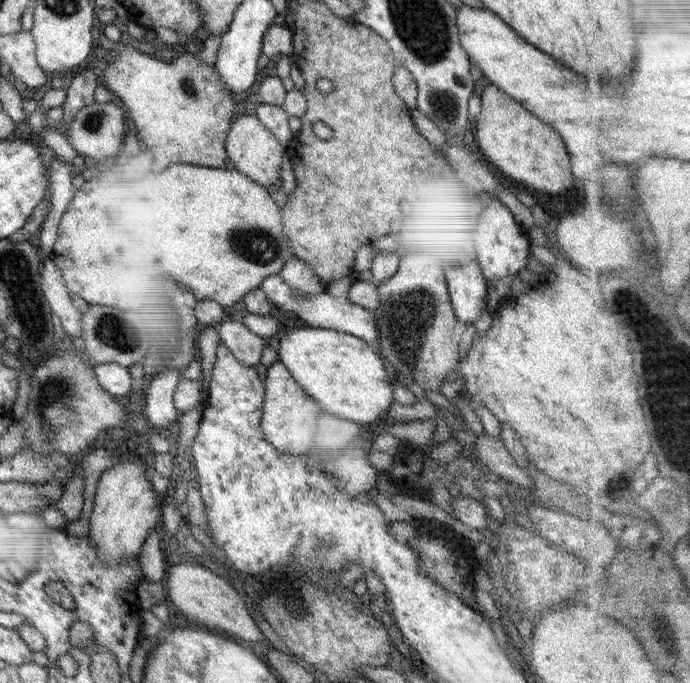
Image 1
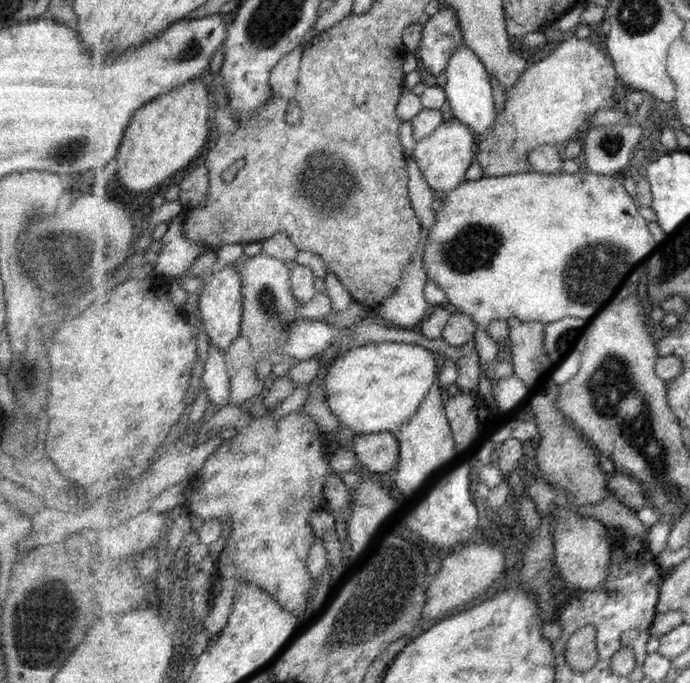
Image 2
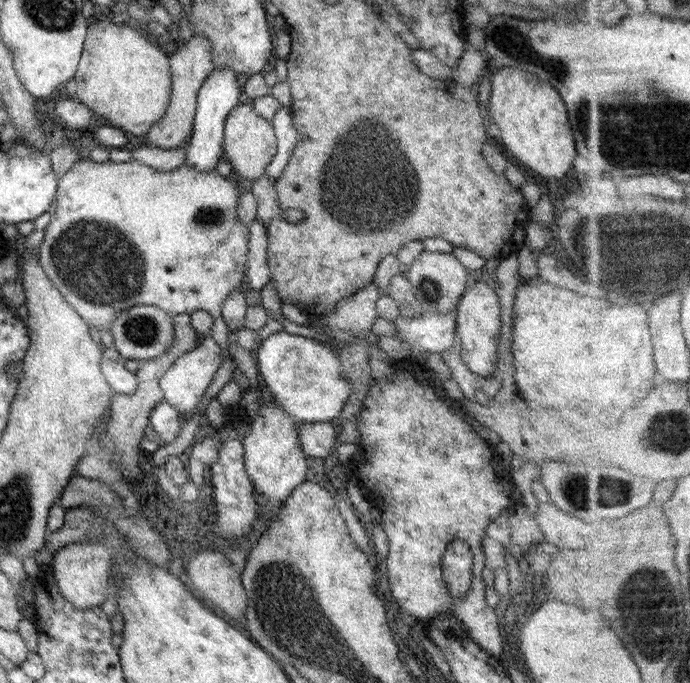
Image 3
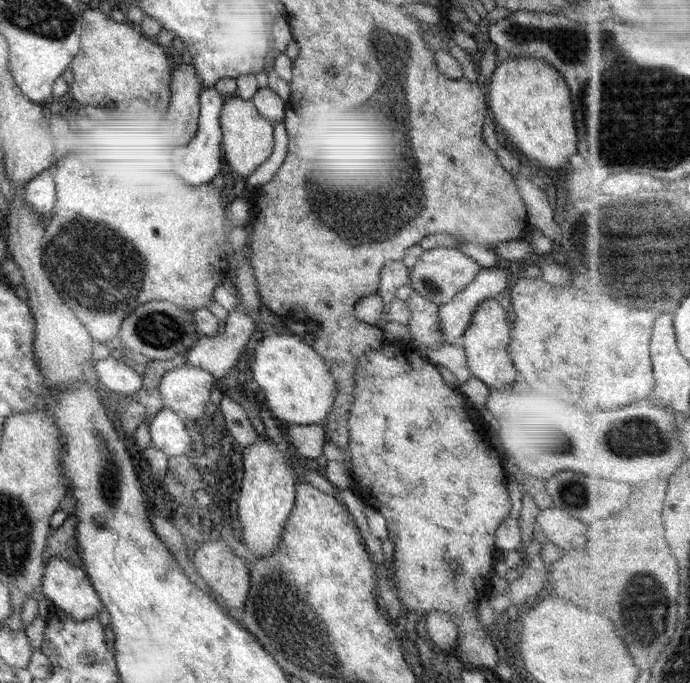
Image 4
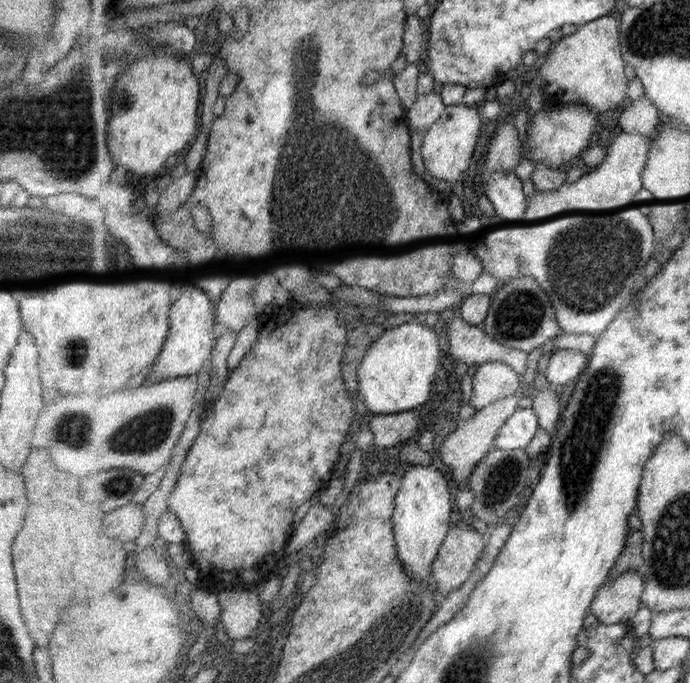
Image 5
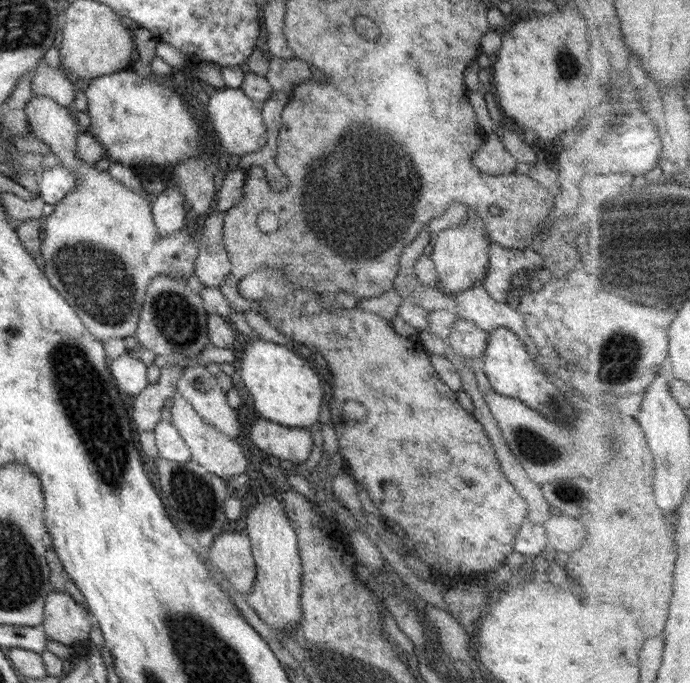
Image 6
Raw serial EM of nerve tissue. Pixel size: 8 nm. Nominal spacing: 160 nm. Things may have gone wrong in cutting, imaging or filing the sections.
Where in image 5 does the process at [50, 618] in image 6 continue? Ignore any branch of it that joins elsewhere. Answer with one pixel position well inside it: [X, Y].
[617, 603]

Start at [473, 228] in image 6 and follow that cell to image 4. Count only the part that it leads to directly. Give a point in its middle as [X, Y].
[440, 275]

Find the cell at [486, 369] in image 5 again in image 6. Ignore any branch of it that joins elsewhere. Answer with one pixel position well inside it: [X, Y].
[212, 406]

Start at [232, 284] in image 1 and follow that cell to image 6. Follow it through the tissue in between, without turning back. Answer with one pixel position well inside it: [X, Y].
[100, 249]

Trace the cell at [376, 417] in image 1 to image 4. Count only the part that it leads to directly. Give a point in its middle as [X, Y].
[297, 387]

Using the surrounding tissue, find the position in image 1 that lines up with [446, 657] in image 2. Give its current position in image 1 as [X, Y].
[231, 669]

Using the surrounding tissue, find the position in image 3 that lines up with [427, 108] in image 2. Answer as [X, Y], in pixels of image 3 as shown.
[270, 100]

